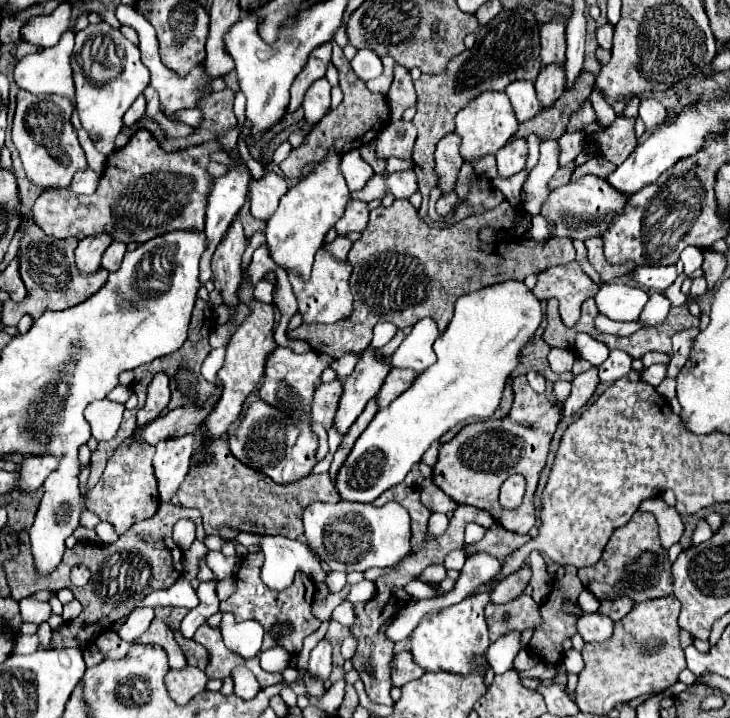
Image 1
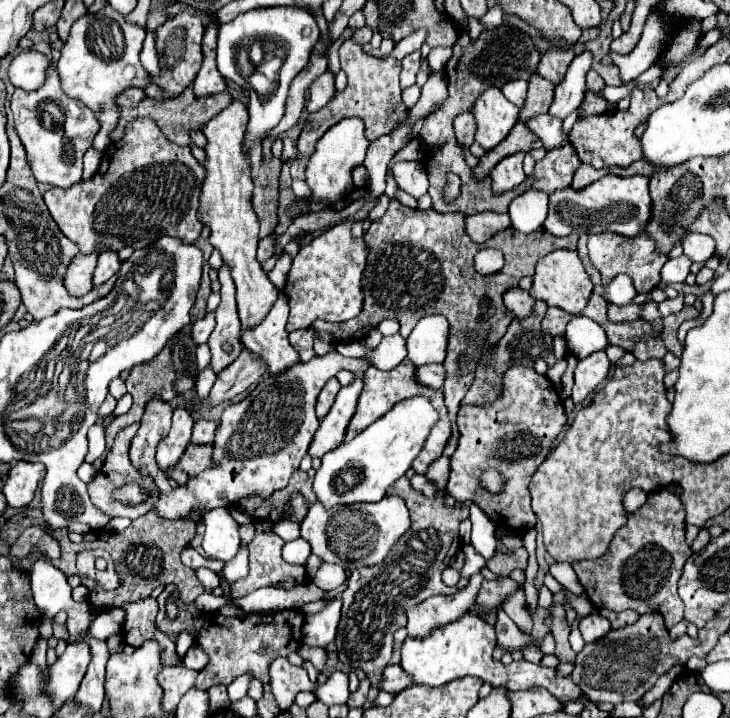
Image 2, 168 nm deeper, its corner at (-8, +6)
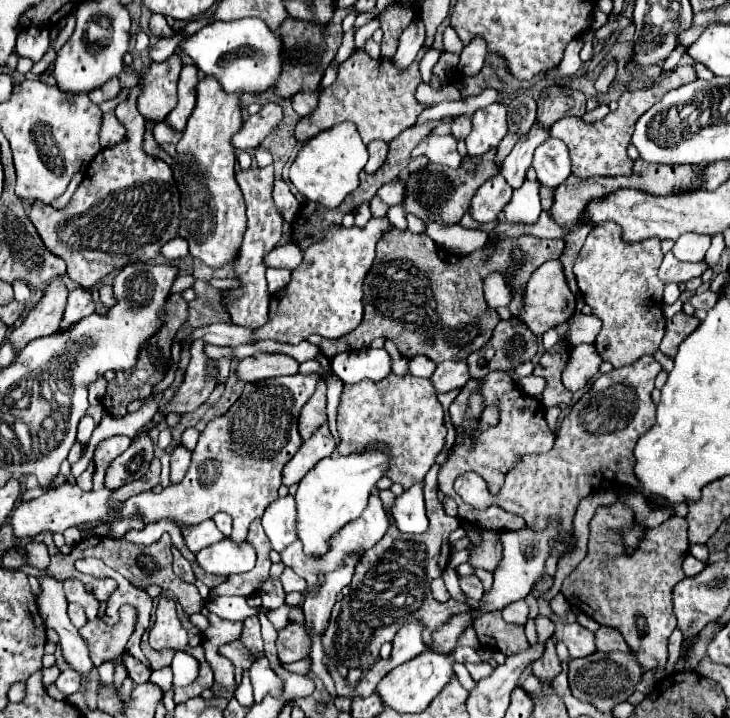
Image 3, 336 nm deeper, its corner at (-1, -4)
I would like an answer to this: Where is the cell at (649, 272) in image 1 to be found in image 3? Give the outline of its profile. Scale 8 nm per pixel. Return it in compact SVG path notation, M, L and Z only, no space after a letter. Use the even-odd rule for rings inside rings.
M667 252L665 258L663 258L663 264L659 268L659 278L669 284L669 282L675 282L675 284L681 284L681 282L687 282L695 276L701 276L705 270L709 268L709 264L705 260L701 262L681 262L673 256L673 252Z

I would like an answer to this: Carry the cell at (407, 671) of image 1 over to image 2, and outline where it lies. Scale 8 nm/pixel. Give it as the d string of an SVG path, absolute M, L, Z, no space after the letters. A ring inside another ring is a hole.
M390 664L390 666L386 666L386 670L384 670L384 680L382 680L382 690L398 694L398 692L404 690L408 684L410 684L408 672L404 672L404 668L400 668L400 664Z

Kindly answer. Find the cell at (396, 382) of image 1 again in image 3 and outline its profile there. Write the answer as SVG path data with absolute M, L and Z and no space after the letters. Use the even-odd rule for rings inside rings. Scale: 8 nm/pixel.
M441 362L431 376L431 382L439 392L461 390L469 382L469 368L465 362Z

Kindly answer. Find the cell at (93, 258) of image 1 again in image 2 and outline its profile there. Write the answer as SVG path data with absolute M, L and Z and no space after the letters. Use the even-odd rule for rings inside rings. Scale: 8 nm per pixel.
M78 252L74 256L74 260L70 262L68 272L64 276L66 288L70 294L82 296L92 288L92 272L96 270L96 256L100 256L100 254L90 252L88 256L84 256L82 252Z

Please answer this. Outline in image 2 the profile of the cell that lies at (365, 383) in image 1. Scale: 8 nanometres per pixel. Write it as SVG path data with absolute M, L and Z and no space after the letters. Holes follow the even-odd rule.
M356 376L352 384L338 392L332 410L320 420L320 428L310 444L310 456L324 456L342 444L346 428L352 420L352 412L356 412L356 396L360 396L360 388L364 388L364 380L362 376Z

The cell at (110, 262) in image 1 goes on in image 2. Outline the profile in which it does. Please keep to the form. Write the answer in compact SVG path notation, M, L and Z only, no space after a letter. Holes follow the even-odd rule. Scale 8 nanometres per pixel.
M104 250L98 258L98 266L96 266L96 272L94 272L94 286L106 282L110 276L118 274L120 272L120 260L118 260L118 252L112 252L112 250Z

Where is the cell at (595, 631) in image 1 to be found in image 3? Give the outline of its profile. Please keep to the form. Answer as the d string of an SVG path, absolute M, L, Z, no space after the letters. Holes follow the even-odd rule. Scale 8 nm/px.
M577 622L565 626L561 640L567 646L571 658L583 658L595 652L595 634Z

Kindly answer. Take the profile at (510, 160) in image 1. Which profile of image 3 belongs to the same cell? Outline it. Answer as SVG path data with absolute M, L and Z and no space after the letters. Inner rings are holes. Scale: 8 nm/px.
M501 174L489 178L473 196L471 200L471 208L469 214L475 222L479 224L489 224L495 222L499 218L499 214L503 212L503 208L509 204L511 198L511 188L505 182L505 178L501 178Z

